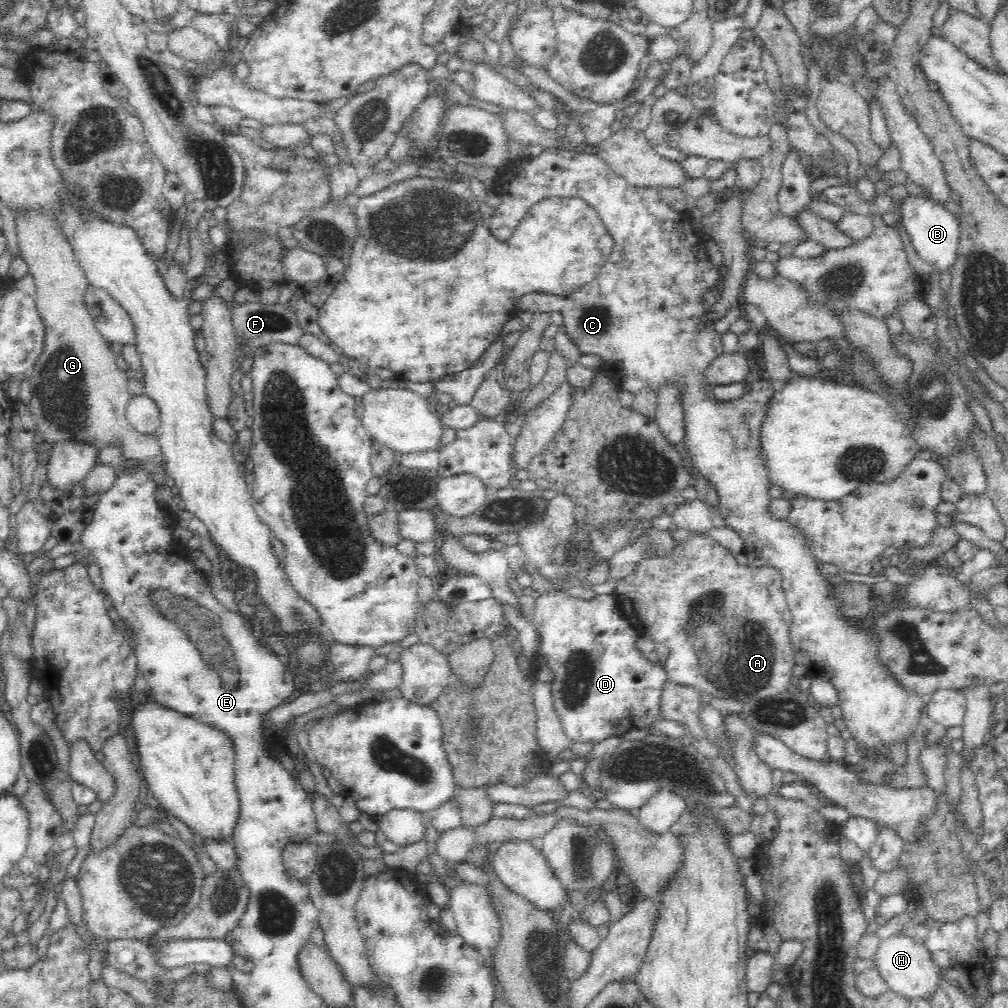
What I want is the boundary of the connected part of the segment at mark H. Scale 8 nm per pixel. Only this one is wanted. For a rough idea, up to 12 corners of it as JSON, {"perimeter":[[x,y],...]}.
{"perimeter":[[896,933],[873,960],[888,988],[924,997],[939,966],[924,942]]}

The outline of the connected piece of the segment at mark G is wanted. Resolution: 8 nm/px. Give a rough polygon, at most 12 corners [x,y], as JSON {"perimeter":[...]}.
{"perimeter":[[45,212],[14,222],[45,348],[27,373],[42,440],[121,444],[167,477],[159,439],[85,299],[90,284]]}

